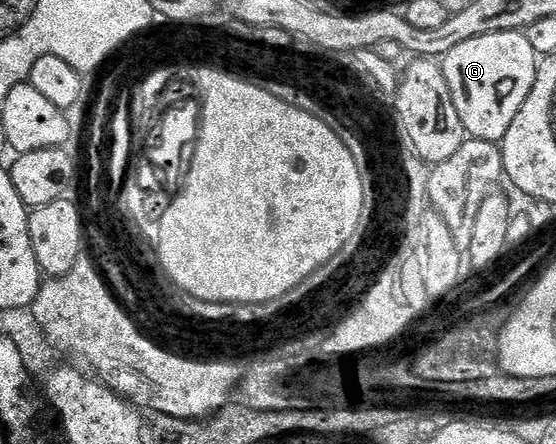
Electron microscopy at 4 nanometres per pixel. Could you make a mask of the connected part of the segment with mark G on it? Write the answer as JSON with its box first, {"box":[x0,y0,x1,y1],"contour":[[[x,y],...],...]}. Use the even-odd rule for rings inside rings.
{"box":[441,30,540,143],"contour":[[[517,30],[465,40],[465,44],[457,44],[453,52],[441,59],[449,92],[453,92],[453,104],[457,104],[457,116],[461,116],[461,124],[470,137],[502,143],[509,124],[513,124],[513,116],[521,112],[521,104],[525,104],[533,88],[539,64],[540,59],[533,52],[526,33]]]}

